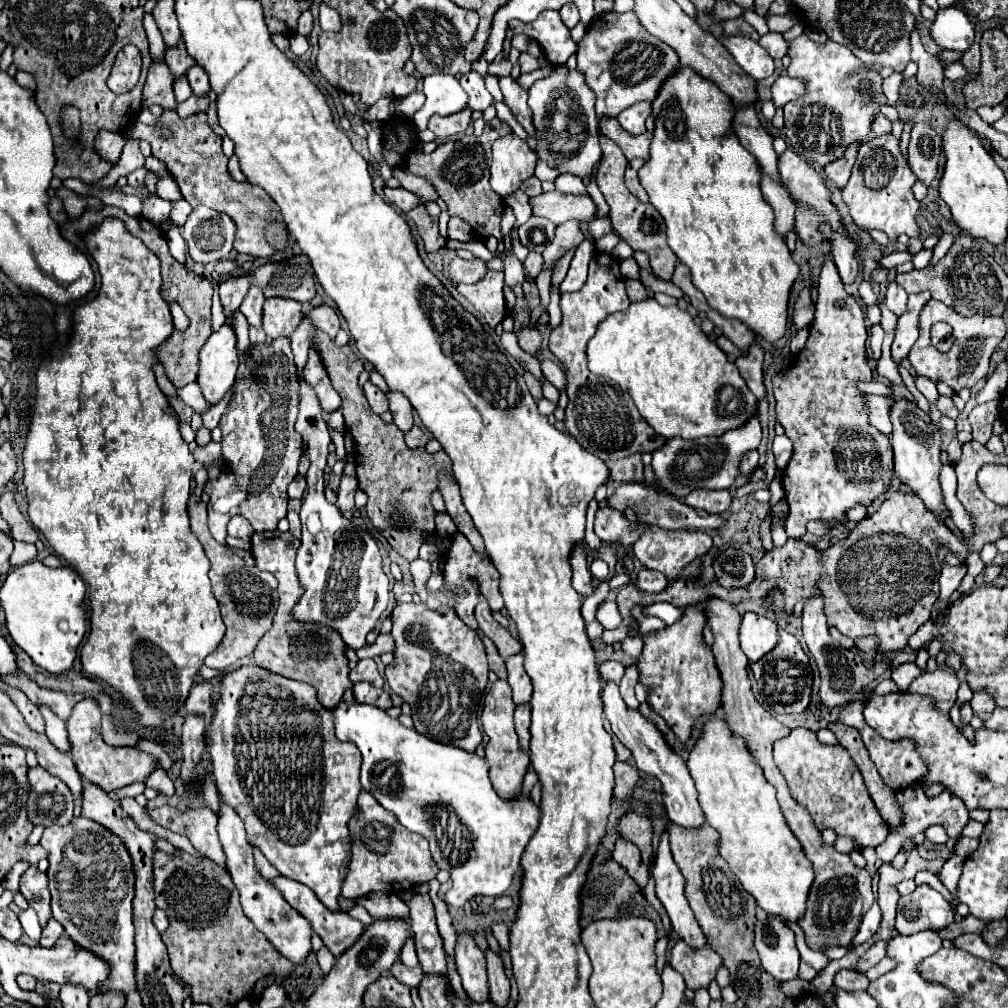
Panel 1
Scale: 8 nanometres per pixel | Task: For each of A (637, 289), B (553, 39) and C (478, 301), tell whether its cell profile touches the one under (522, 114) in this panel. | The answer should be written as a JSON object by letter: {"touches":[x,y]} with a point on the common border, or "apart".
{"A":"apart","B":"apart","C":"apart"}

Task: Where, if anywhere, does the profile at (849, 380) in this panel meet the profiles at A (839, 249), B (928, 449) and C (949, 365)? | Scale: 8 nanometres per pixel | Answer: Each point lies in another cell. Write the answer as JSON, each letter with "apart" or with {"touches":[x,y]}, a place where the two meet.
{"A":{"touches":[837,270]},"B":{"touches":[892,452]},"C":"apart"}

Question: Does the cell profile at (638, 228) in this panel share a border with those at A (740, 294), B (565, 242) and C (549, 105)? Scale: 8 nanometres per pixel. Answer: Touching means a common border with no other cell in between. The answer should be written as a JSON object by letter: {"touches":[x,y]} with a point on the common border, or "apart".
{"A":{"touches":[665,230]},"B":"apart","C":{"touches":[600,148]}}

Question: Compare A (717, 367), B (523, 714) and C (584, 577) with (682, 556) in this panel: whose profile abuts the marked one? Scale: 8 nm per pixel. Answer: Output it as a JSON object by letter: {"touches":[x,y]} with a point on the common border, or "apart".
{"A":"apart","B":"apart","C":"apart"}

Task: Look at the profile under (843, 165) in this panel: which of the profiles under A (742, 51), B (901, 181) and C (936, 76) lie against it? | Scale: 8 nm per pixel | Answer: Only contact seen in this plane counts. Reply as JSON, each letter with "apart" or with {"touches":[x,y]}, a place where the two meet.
{"A":"apart","B":{"touches":[852,166]},"C":"apart"}

